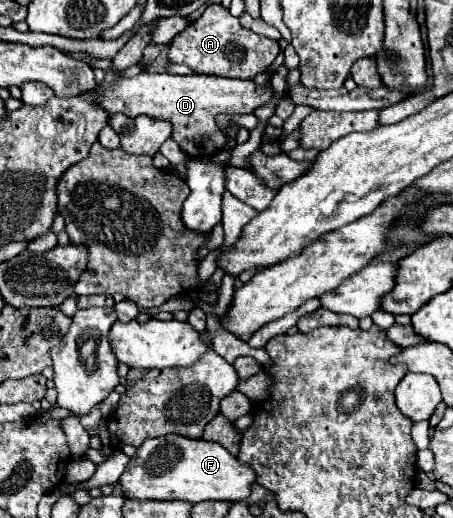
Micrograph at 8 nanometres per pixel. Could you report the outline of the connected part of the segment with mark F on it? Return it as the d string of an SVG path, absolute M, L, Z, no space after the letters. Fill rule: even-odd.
M163 435L147 439L139 449L135 459L127 465L119 483L127 497L147 501L147 499L181 499L181 501L243 501L251 495L251 485L257 475L247 465L241 463L223 445L205 439L189 439L183 435Z

